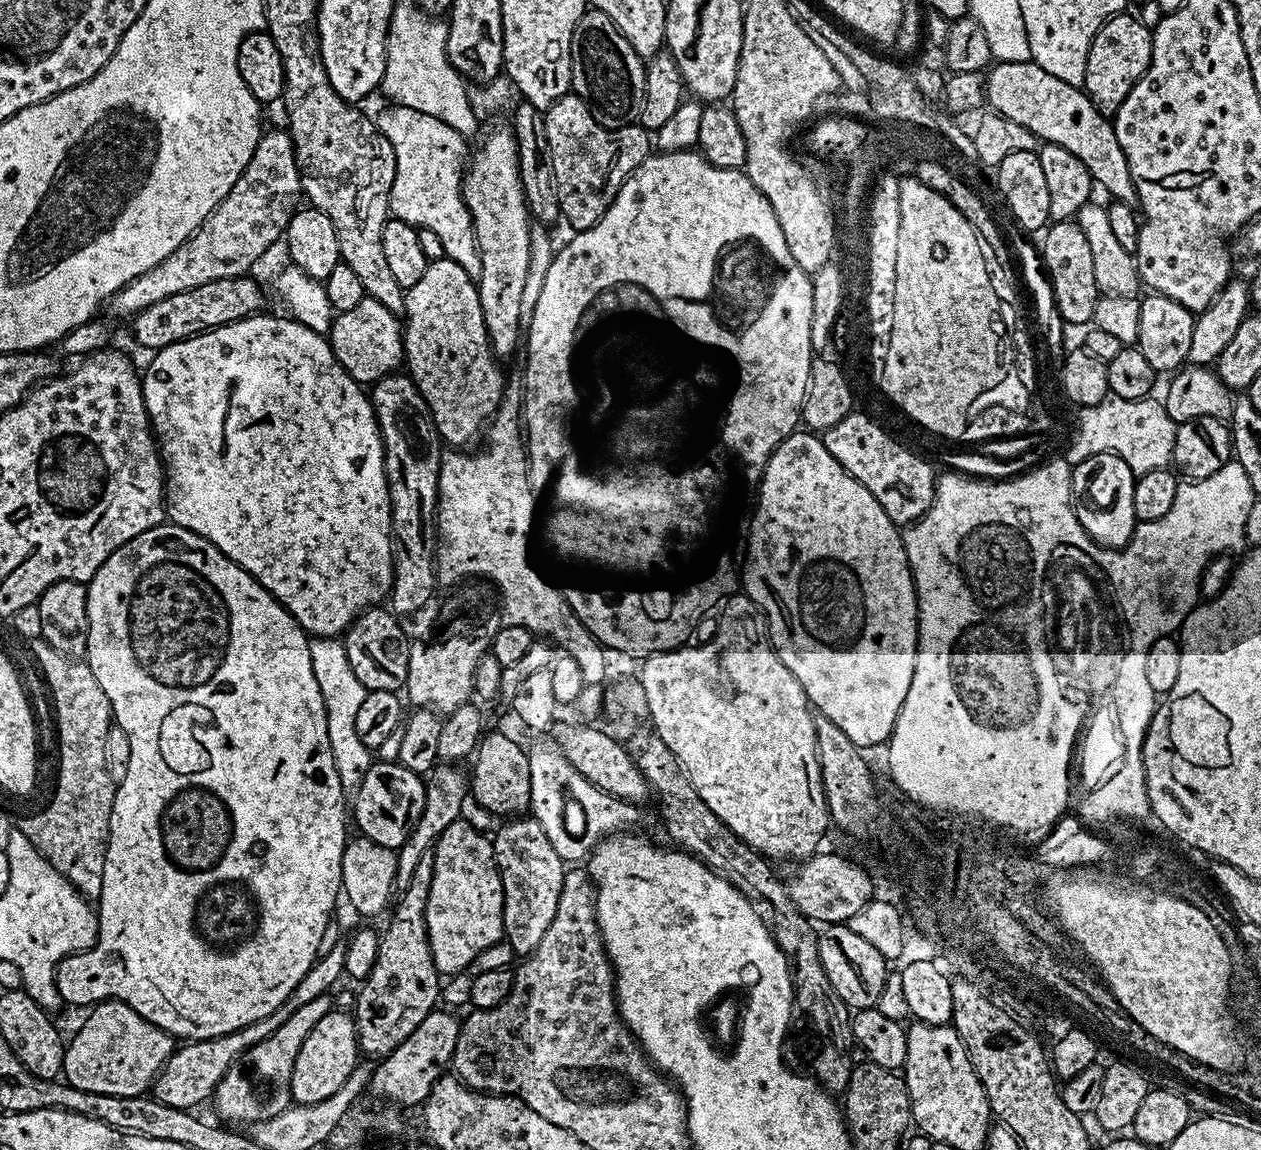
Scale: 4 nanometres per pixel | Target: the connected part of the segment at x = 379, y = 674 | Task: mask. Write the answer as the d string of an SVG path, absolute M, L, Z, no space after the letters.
M373 606L360 613L344 634L342 643L350 668L365 691L386 690L399 693L407 685L409 650L412 644L399 622L397 615L387 607Z

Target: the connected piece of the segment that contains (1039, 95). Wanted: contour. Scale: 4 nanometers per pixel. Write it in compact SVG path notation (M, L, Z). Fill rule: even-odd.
M1029 61L1000 62L987 73L986 104L993 113L1024 126L1037 141L1062 146L1062 150L1070 150L1070 154L1079 160L1086 158L1086 170L1090 170L1099 187L1101 184L1112 195L1113 201L1130 205L1137 203L1128 159L1116 137L1113 121L1096 109L1083 87L1070 86L1070 82L1046 74L1042 66Z

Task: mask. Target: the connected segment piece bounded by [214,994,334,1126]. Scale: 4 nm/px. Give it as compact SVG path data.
M325 994L314 998L314 1002L306 1002L306 1006L298 1006L298 1010L294 1010L294 1014L290 1014L274 1034L270 1034L270 1038L262 1038L262 1042L250 1046L250 1050L234 1061L214 1093L214 1109L221 1121L232 1126L249 1126L282 1115L288 1109L293 1103L292 1075L298 1052L302 1050L302 1042L306 1042L310 1030L322 1022L327 1012L333 1011L330 997Z

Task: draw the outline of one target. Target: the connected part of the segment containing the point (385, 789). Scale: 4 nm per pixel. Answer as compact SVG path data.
M373 762L366 770L366 778L354 789L350 800L350 812L356 815L359 831L366 838L378 842L378 846L397 850L406 843L410 825L419 819L424 809L426 784L417 773L406 770L398 762L380 764Z

